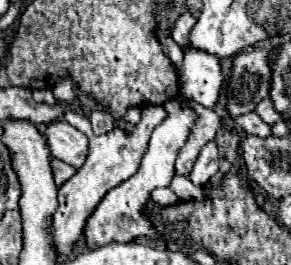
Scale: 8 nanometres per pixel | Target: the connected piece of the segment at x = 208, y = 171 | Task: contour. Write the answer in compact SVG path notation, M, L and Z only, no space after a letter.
M208 142L208 144L200 150L200 154L198 154L198 158L196 158L196 162L194 162L194 168L192 168L192 172L190 172L188 178L190 178L192 182L206 182L206 180L210 180L216 172L218 172L218 148L216 148L214 142Z

